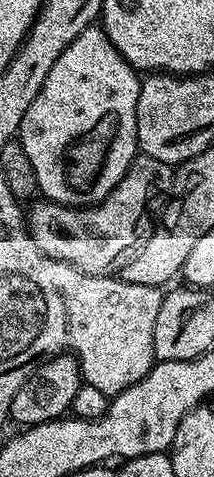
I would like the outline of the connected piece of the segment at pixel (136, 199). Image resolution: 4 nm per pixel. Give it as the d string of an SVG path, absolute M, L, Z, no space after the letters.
M146 155L136 156L129 171L121 179L121 183L104 199L94 207L72 207L70 205L58 205L56 201L39 199L34 202L25 213L25 224L33 243L49 259L57 259L77 267L85 275L94 277L114 277L122 274L125 266L149 243L151 236L157 228L157 218L165 205L165 194L173 184L172 166L161 163L161 159L153 159Z

